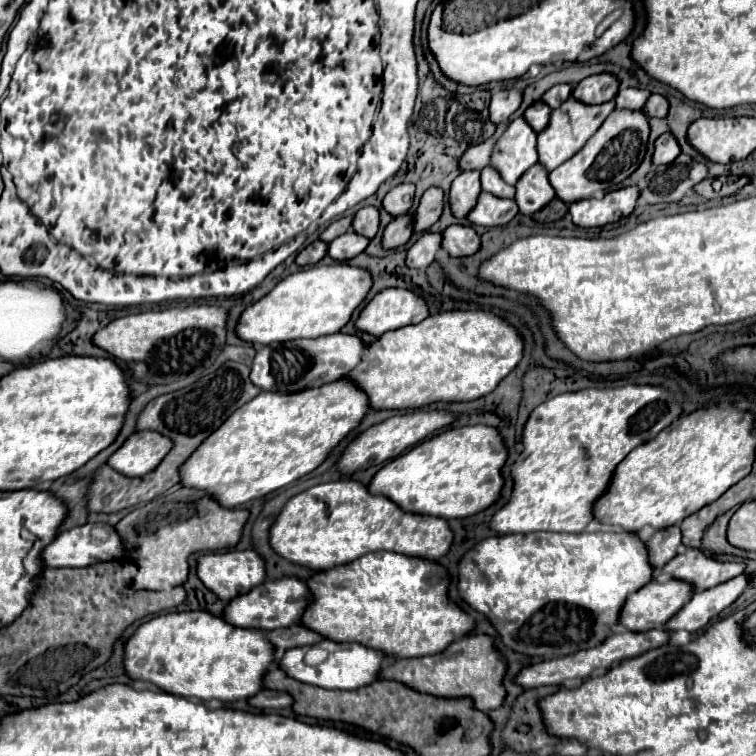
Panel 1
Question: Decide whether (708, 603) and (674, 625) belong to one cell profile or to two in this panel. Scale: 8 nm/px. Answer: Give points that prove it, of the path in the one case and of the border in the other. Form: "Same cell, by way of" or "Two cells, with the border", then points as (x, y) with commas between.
Same cell, by way of (690, 611)

